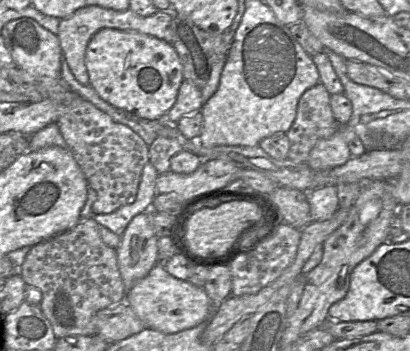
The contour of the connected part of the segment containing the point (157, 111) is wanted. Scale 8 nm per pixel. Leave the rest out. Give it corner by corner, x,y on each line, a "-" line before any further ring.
99,30
87,45
85,65
89,84
104,101
129,115
148,120
158,120
172,108
184,80
175,48
136,31

